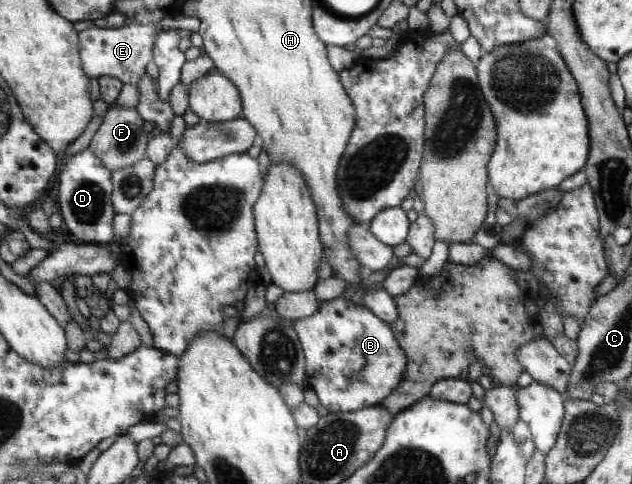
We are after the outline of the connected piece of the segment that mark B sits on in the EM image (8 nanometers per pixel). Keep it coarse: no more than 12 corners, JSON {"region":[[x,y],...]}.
{"region":[[336,293],[289,323],[329,413],[403,379],[390,325]]}

